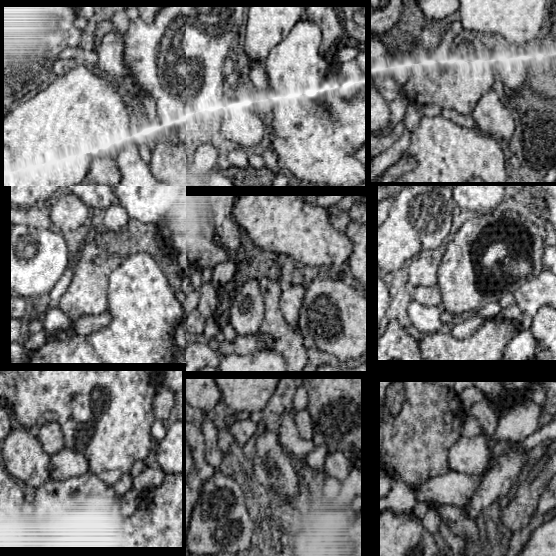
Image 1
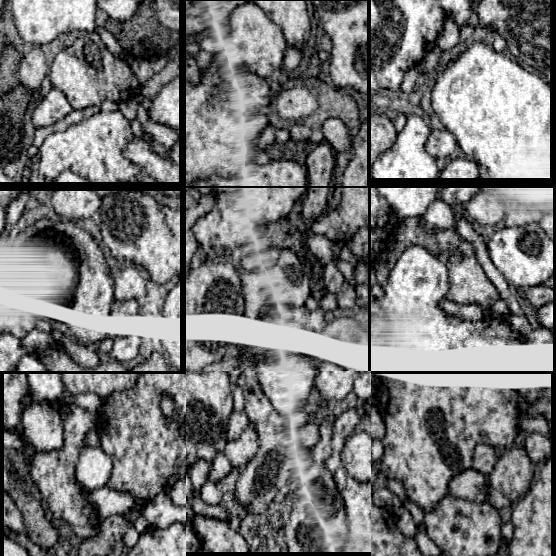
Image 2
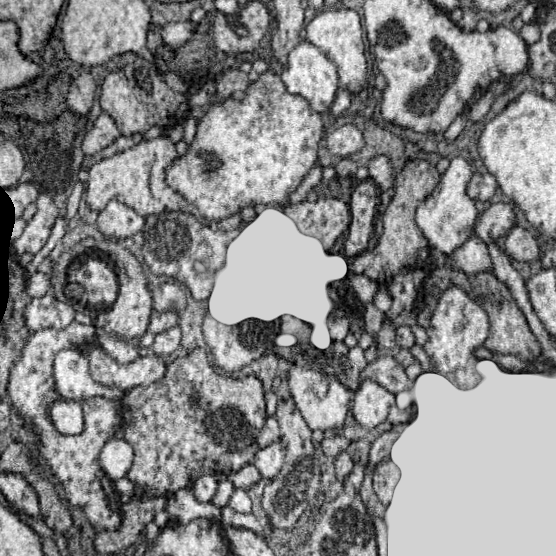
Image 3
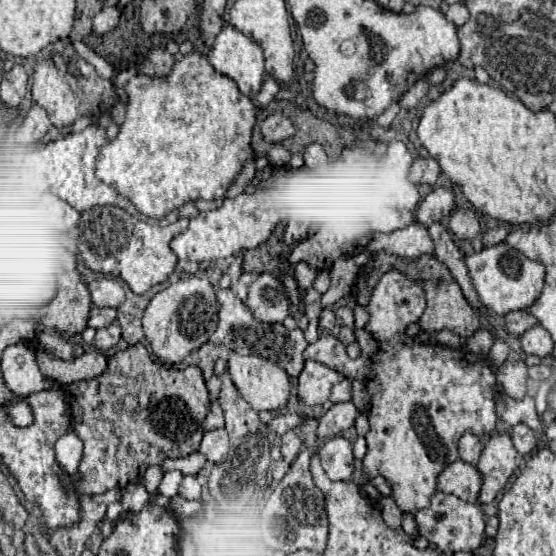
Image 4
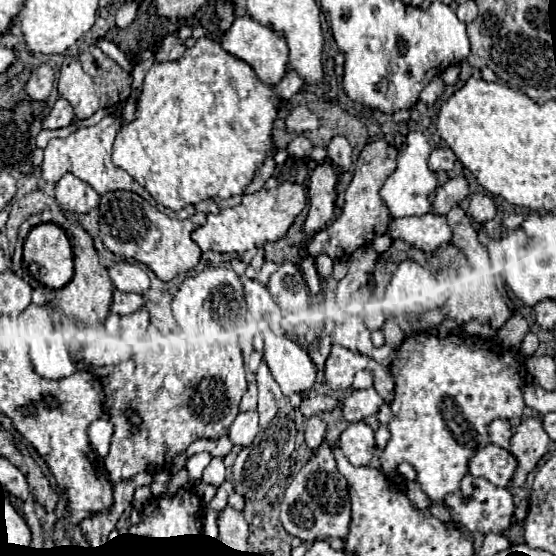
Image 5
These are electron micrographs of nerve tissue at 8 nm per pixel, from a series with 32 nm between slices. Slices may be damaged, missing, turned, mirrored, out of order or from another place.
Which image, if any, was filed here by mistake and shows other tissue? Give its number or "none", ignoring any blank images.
none

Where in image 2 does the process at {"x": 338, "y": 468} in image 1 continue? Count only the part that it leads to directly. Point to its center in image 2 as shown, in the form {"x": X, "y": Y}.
{"x": 200, "y": 471}

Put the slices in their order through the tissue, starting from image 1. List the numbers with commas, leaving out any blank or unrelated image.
1, 2, 3, 4, 5

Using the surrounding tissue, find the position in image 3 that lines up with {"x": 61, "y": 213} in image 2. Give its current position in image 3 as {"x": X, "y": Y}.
{"x": 104, "y": 231}

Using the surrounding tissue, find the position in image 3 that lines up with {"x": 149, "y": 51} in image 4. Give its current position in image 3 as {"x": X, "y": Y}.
{"x": 222, "y": 66}

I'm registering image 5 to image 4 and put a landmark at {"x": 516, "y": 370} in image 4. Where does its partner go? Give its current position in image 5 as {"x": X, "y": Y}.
{"x": 546, "y": 362}

